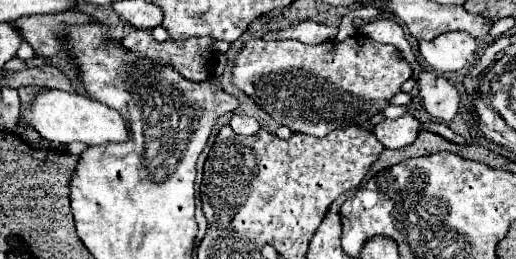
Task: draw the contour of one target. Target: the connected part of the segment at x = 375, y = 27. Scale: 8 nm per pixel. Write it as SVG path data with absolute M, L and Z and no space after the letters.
M381 18L381 20L375 20L375 22L365 24L365 26L359 28L359 30L361 30L365 36L369 36L369 38L373 38L373 40L379 43L397 46L397 48L403 52L405 60L411 64L411 68L413 68L413 78L417 80L417 72L421 72L423 66L421 66L421 62L417 60L417 56L413 54L411 44L407 42L403 28L401 28L395 20L391 20L391 18Z

